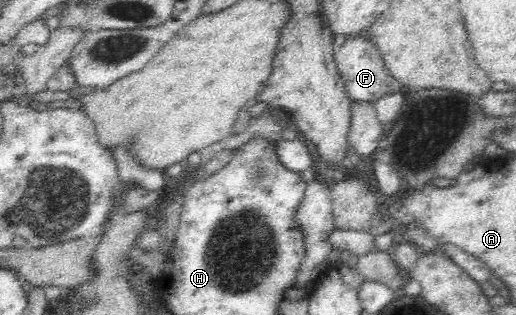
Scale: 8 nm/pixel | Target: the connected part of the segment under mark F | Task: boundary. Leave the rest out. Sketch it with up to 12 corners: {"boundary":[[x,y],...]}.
{"boundary":[[367,35],[333,54],[352,101],[375,102],[402,88]]}

